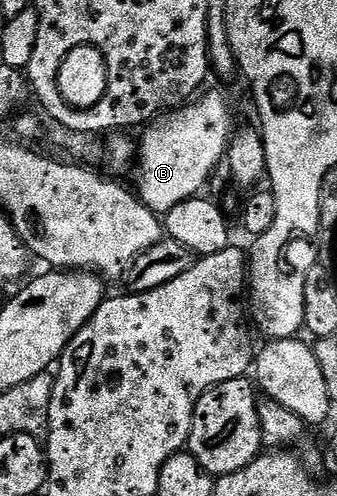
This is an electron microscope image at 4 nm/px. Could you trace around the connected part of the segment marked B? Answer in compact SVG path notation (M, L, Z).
M219 92L202 96L156 116L142 129L143 141L137 144L137 195L156 214L166 214L173 206L198 197L215 167L224 163L233 135L231 108Z

